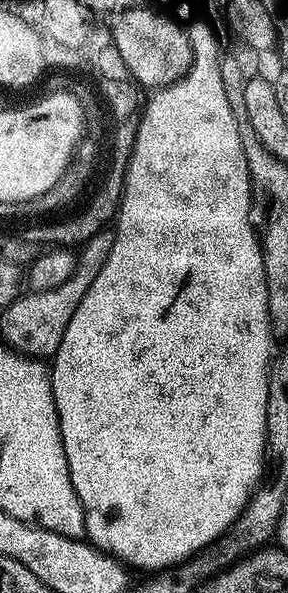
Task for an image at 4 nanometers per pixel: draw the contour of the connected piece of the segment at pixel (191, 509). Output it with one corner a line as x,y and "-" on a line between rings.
194,63
181,80
166,88
159,88
154,98
148,100
144,105
144,112
141,114
141,121
138,125
138,134
135,139
133,152
130,155
129,166
125,172
125,188
121,193
120,208
117,210
118,225
116,224
117,236
114,238
114,246
96,279
80,299
78,306
72,311
72,317
68,319
68,325
64,331
64,337
60,339
60,347
55,351
52,364
49,366
50,386
56,403
56,415
60,423
60,435
64,443
64,455
68,459
68,471
72,479
72,487
78,496
78,502
82,505
82,519
85,525
84,533
94,548
114,558
122,565
134,569
148,569
147,571
166,571
170,565
178,565
181,561
189,559
193,553
206,549
217,537
222,537
226,532
235,528
235,521
244,512
246,505
259,488
258,480
262,477
262,464
268,461
266,423
265,417
268,411
269,377
272,368
270,361
270,337
272,338
270,307
260,300
260,275
258,273
257,252
252,251
252,238
250,229
245,229
244,224
244,178
242,177
242,157
236,157
236,138
234,138
234,125
228,124
229,105
223,95
223,83
220,79
220,67
217,63
208,64

